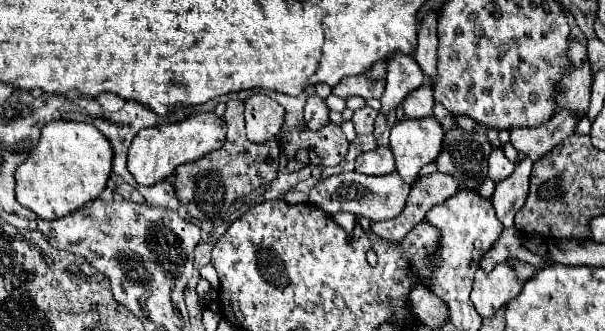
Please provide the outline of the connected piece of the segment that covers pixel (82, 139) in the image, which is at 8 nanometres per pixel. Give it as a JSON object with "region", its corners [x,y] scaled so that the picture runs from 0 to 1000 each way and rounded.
{"region":[[[88,366],[71,384],[61,450],[28,505],[28,607],[68,662],[98,662],[160,601],[177,559],[187,505],[187,450],[174,408],[150,372]]]}

